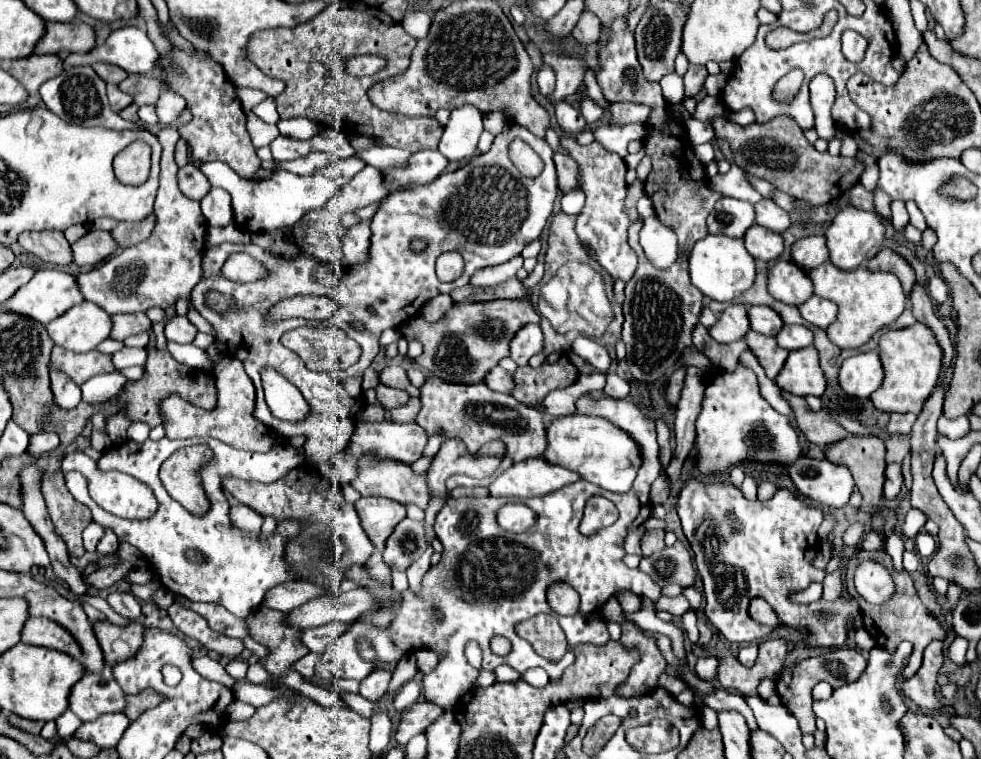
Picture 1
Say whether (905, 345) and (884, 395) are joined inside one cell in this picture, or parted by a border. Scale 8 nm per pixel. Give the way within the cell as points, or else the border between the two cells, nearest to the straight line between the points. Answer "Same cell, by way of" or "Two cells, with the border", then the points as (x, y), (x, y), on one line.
Same cell, by way of (895, 390)

